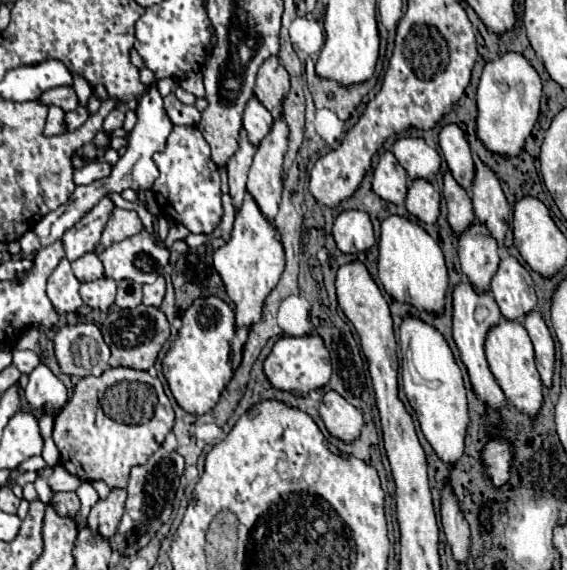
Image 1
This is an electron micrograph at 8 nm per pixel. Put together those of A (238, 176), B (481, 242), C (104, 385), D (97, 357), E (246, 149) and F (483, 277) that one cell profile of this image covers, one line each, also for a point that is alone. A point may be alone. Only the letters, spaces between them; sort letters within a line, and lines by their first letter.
A E
B F
C
D

